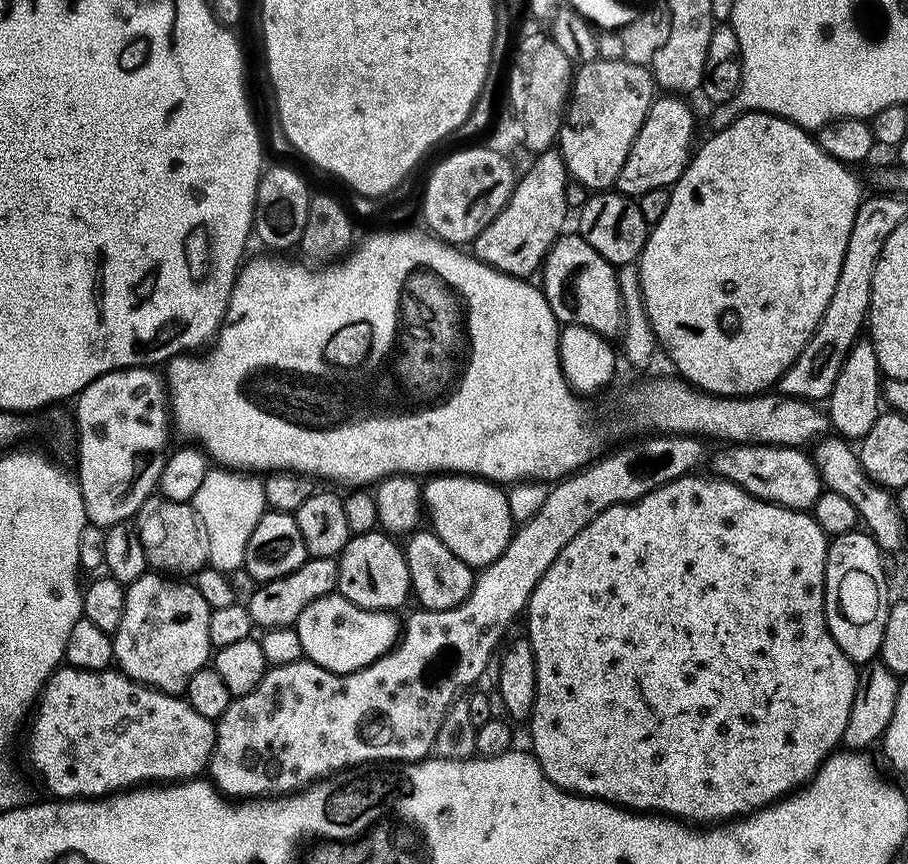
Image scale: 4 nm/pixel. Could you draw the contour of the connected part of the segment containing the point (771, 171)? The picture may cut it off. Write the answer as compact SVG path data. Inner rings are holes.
M744 112L737 115L725 128L713 131L713 136L704 145L695 149L684 173L677 178L667 193L668 205L664 213L651 225L648 240L640 252L638 271L644 309L656 335L656 343L672 359L679 375L689 384L717 396L747 398L763 393L782 378L785 370L802 354L806 342L814 334L842 271L842 258L846 255L846 242L850 242L850 226L864 197L859 178L847 164L838 162L818 146L815 135L809 134L794 122L768 112Z

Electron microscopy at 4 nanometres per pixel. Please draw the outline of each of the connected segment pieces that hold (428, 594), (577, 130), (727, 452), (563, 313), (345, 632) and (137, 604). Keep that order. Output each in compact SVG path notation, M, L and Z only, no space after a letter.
M417 530L407 537L408 544L403 545L404 557L410 570L410 582L412 583L411 595L417 600L421 609L437 612L438 610L450 610L458 606L465 598L472 593L472 582L474 579L474 569L442 538L436 536L435 531Z
M601 58L594 59L588 64L581 64L575 69L574 79L572 82L571 97L567 103L566 115L563 118L563 124L560 128L558 137L558 147L561 154L564 156L565 166L568 168L569 177L573 181L577 180L580 184L585 184L586 187L592 188L588 190L608 190L615 185L618 178L618 170L622 170L622 166L626 162L626 158L630 154L630 146L634 142L634 138L638 134L638 130L642 126L642 122L648 117L648 111L652 108L654 99L654 77L647 67L644 68L640 64L631 64L628 58L618 60L605 60Z
M732 444L721 448L724 449L712 460L713 466L716 467L713 468L715 475L721 480L734 482L742 490L760 500L765 500L768 504L780 504L784 508L797 510L811 510L816 505L822 491L822 481L816 463L812 461L807 451L799 448L782 448L778 444Z
M561 234L544 255L542 291L561 325L577 324L601 334L612 334L622 324L620 278L617 269L579 234Z
M333 594L310 602L310 606L298 614L294 627L302 641L303 659L340 676L349 676L351 672L370 666L396 645L402 624L394 617L392 612L366 610L362 606L354 606L354 602L345 596Z
M145 574L139 576L133 584L127 585L126 611L122 614L122 626L118 626L112 641L114 646L114 664L119 671L129 676L131 680L138 681L139 684L146 684L149 688L156 688L160 692L170 692L173 694L183 693L187 689L190 678L194 678L194 674L198 674L198 670L206 667L214 652L210 642L210 614L212 609L209 608L206 598L202 598L202 594L198 594L195 583L188 582L188 584L183 584L183 582L185 582L183 579L169 578L164 574Z

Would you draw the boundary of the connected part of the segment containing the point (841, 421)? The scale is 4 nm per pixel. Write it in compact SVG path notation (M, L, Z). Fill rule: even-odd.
M861 338L846 354L846 362L842 362L842 370L838 370L838 382L834 382L834 390L826 401L826 415L831 429L839 437L850 442L864 438L871 426L882 414L882 373L878 354L874 350L871 339Z

